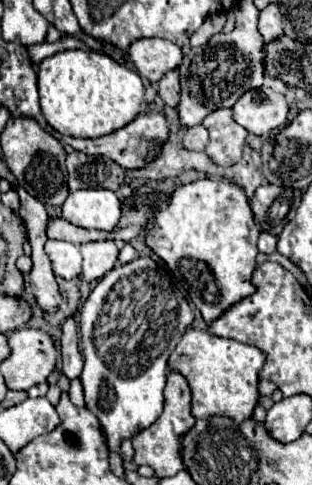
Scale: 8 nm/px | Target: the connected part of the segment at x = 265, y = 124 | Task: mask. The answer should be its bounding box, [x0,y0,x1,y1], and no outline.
[234,86,288,136]

